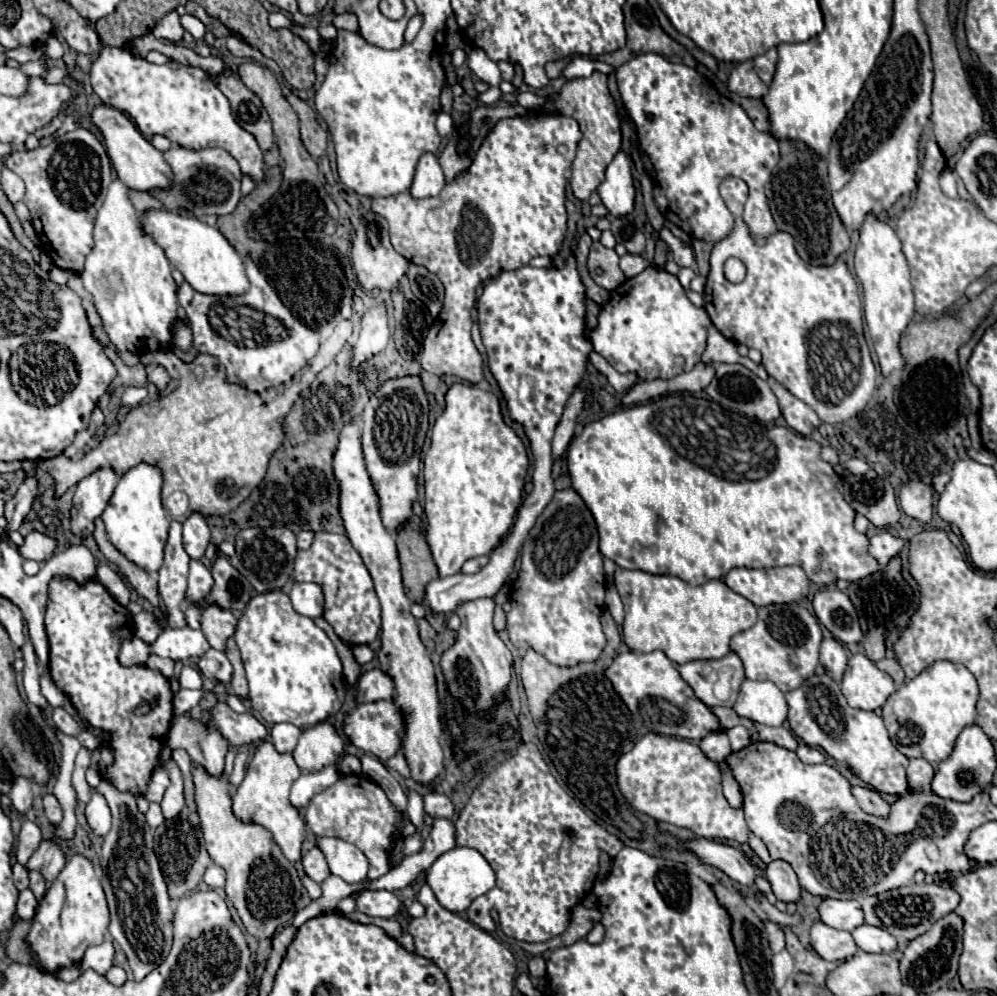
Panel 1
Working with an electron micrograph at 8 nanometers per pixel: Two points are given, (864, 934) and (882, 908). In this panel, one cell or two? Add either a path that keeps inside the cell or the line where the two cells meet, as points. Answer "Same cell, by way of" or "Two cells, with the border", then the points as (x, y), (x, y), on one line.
Two cells, with the border (865, 923), (867, 925), (872, 925), (875, 927), (880, 927), (881, 929), (886, 929), (887, 933), (890, 933), (893, 937), (896, 937), (900, 942)

